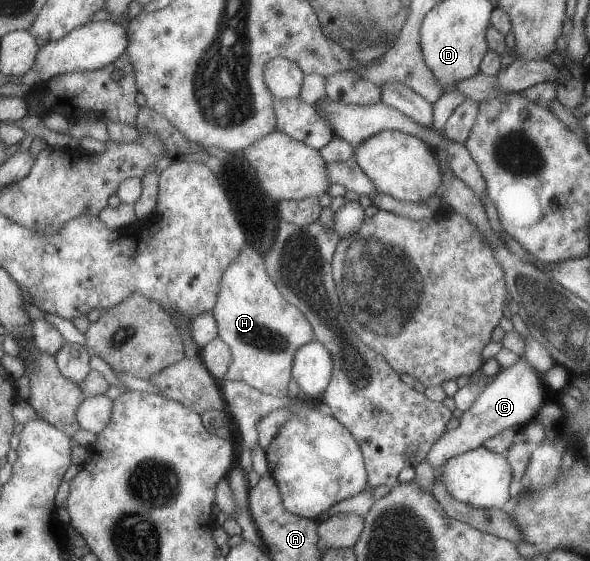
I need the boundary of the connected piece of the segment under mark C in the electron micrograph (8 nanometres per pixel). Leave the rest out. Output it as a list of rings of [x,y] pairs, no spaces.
[[[525,359],[513,363],[487,384],[473,406],[463,413],[460,425],[447,431],[427,453],[426,460],[433,469],[443,466],[450,458],[472,451],[508,428],[524,427],[532,418],[538,417],[538,411],[545,403],[545,381]]]

